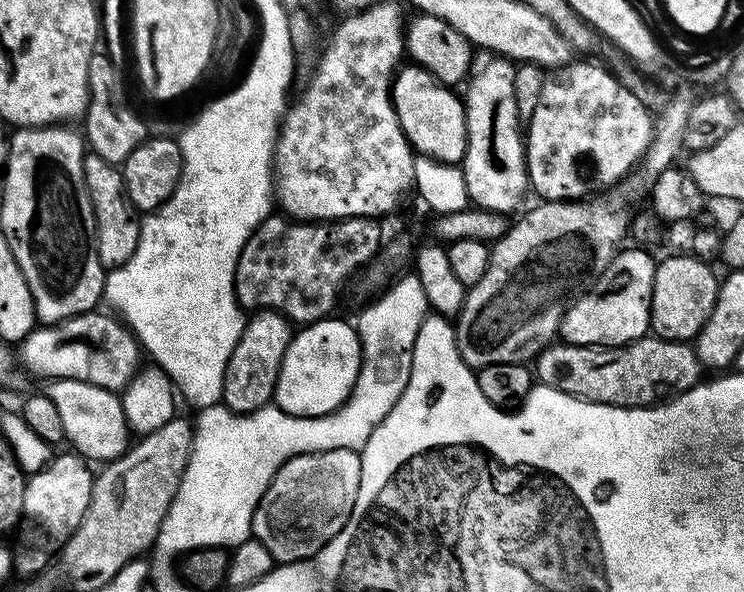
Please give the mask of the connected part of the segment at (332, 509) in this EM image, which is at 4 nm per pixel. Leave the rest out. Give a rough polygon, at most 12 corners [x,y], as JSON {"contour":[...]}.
{"contour":[[361,458],[279,468],[252,516],[275,563],[306,560],[353,512]]}

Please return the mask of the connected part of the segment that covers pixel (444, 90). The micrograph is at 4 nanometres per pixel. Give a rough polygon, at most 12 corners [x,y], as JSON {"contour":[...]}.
{"contour":[[425,68],[390,84],[408,143],[459,165],[468,145],[464,100]]}

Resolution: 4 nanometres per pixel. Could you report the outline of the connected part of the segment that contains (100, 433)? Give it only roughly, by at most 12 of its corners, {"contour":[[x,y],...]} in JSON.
{"contour":[[81,380],[46,395],[64,440],[85,461],[111,462],[130,436],[121,397]]}

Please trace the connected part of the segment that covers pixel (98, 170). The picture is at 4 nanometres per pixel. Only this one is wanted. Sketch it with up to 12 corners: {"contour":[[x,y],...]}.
{"contour":[[84,158],[94,210],[94,243],[105,270],[130,262],[141,217],[124,192],[124,173]]}

